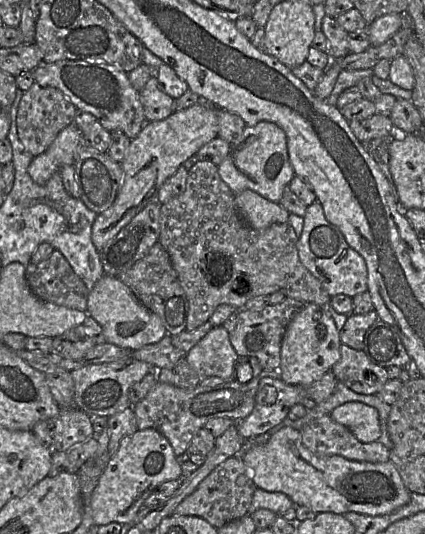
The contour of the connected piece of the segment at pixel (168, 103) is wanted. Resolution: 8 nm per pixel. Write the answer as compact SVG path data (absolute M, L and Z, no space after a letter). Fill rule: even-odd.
M155 76L150 77L139 94L146 122L163 120L174 112L175 99L159 90Z

